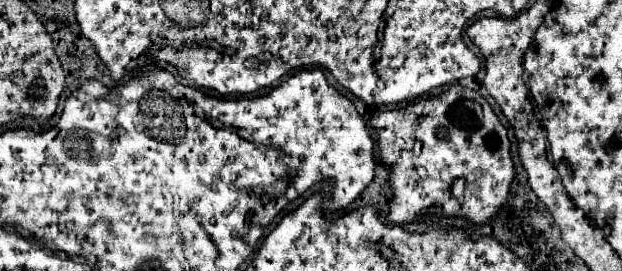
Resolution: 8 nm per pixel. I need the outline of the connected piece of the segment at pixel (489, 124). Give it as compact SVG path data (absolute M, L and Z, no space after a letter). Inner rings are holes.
M451 85L445 93L419 99L405 109L377 111L369 123L377 135L381 163L391 167L393 199L387 223L415 223L421 211L441 207L447 217L463 217L473 225L485 225L507 203L515 177L507 129L477 91ZM415 141L421 141L419 155L413 153ZM457 179L467 183L461 197L451 193L451 185Z

